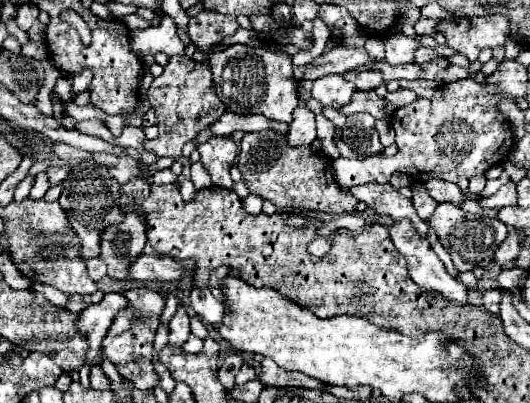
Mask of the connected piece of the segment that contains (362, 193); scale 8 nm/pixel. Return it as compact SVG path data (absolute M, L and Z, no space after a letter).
M389 183L356 185L350 191L359 202L372 207L378 215L388 215L394 221L408 218L416 226L416 230L426 236L428 224L419 218L412 202Z

